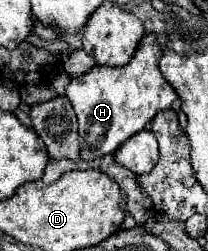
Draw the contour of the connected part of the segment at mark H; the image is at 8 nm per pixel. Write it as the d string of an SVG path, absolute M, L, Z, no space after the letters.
M146 35L128 65L94 65L88 73L70 81L66 87L66 97L70 99L78 117L80 159L94 161L104 155L112 155L134 133L142 131L146 123L156 117L156 113L170 109L170 105L176 101L176 93L170 89L168 81L158 69L160 57L162 49L156 43L156 37Z

